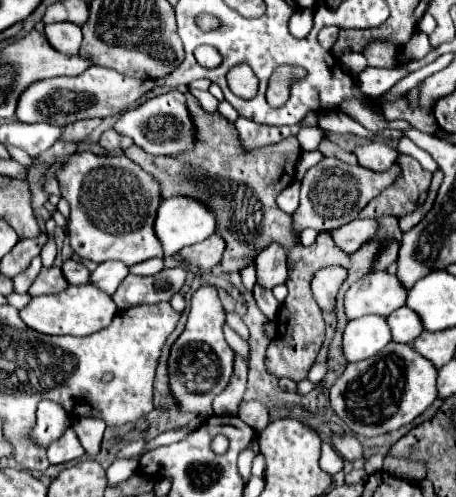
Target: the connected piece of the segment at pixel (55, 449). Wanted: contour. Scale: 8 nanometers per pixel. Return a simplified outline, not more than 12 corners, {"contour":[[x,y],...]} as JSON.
{"contour":[[72,427],[48,447],[52,465],[82,457],[82,445]]}

